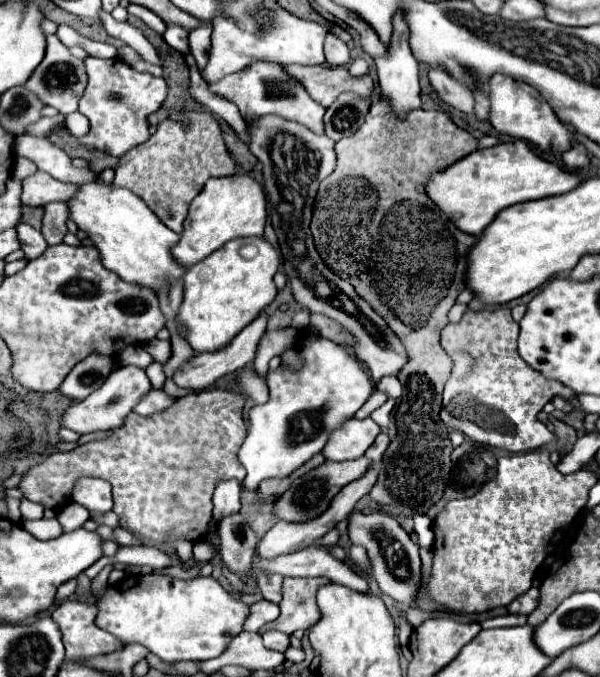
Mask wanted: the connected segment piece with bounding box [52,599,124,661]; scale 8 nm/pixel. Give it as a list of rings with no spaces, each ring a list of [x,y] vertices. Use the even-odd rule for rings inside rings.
[[[66,599],[62,601],[54,613],[52,619],[60,625],[62,631],[62,641],[66,647],[66,661],[82,661],[82,659],[92,659],[96,655],[110,655],[114,651],[124,649],[124,643],[120,639],[116,639],[114,635],[102,631],[94,621],[98,615],[98,607],[96,603],[88,603],[88,601],[72,601]]]

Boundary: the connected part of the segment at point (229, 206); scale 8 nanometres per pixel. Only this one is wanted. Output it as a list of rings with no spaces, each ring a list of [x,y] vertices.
[[[248,173],[212,177],[206,181],[200,195],[192,201],[188,219],[184,223],[184,233],[180,237],[180,243],[172,247],[172,255],[178,257],[184,267],[192,267],[230,239],[264,235],[266,217],[266,193],[262,183],[258,183],[254,177],[250,177]]]

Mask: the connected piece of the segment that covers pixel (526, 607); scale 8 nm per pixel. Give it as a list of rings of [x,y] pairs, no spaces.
[[[528,589],[524,595],[516,597],[510,605],[508,605],[508,613],[524,613],[524,615],[530,615],[536,605],[538,605],[538,589]]]

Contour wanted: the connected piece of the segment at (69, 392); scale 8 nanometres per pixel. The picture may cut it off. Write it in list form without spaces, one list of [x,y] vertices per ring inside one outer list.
[[[88,355],[78,365],[74,365],[74,369],[62,381],[60,393],[76,401],[86,399],[92,391],[96,391],[106,381],[106,377],[110,375],[112,363],[114,363],[112,357]]]

